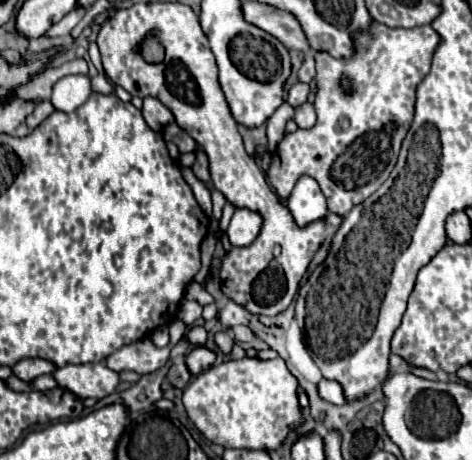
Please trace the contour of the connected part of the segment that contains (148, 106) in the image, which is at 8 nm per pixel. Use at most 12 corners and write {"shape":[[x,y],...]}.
{"shape":[[151,96],[141,112],[155,132],[173,122],[171,110]]}

